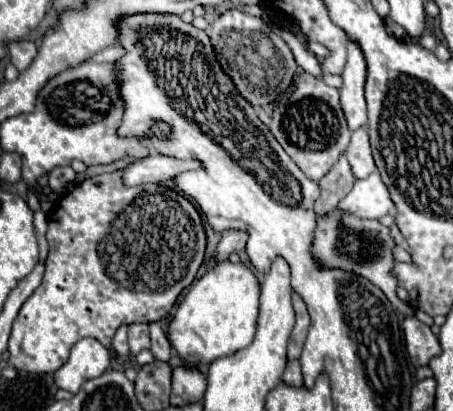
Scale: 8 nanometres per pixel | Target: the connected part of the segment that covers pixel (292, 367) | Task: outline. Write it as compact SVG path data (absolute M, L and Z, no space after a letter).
M288 361L282 381L286 385L292 385L292 387L300 387L302 385L302 373L300 373L300 363L298 361Z

